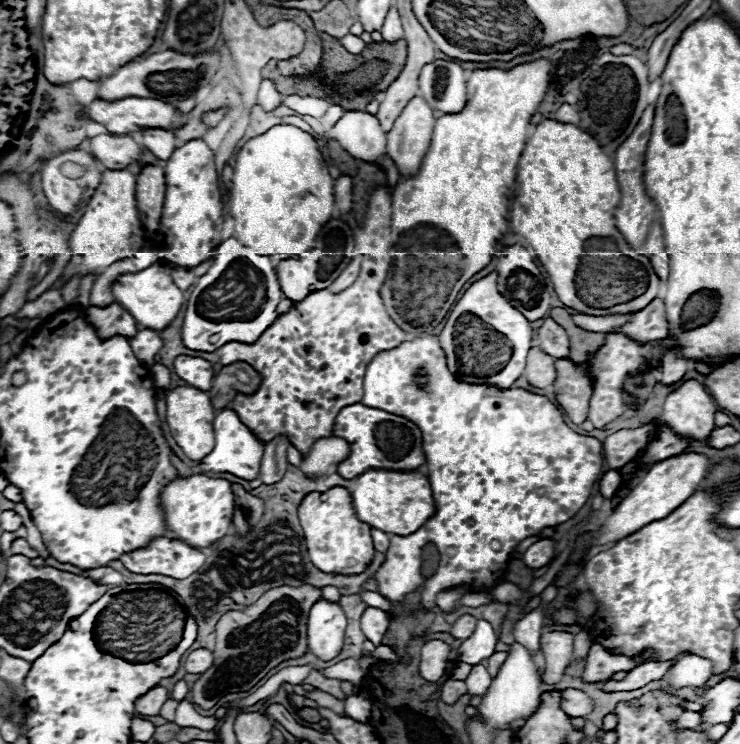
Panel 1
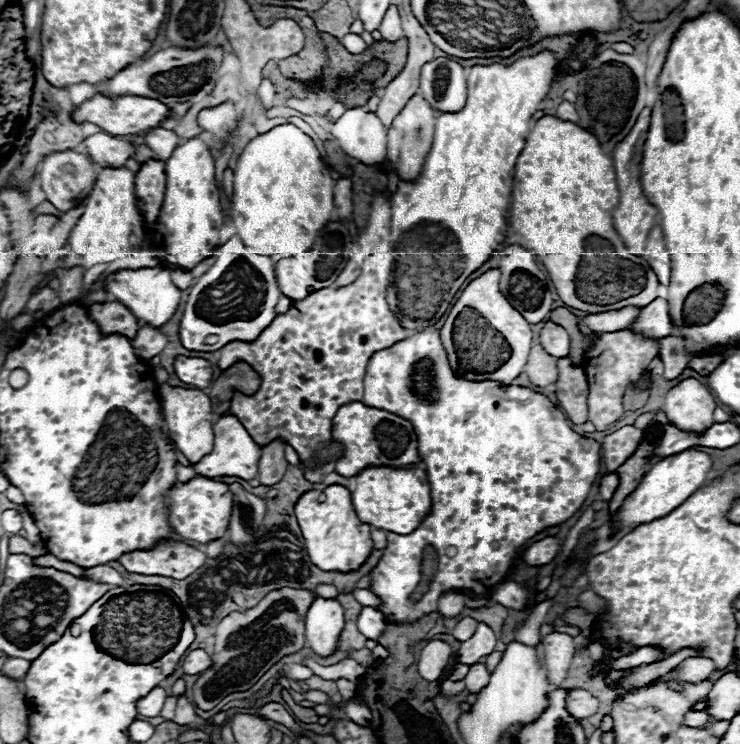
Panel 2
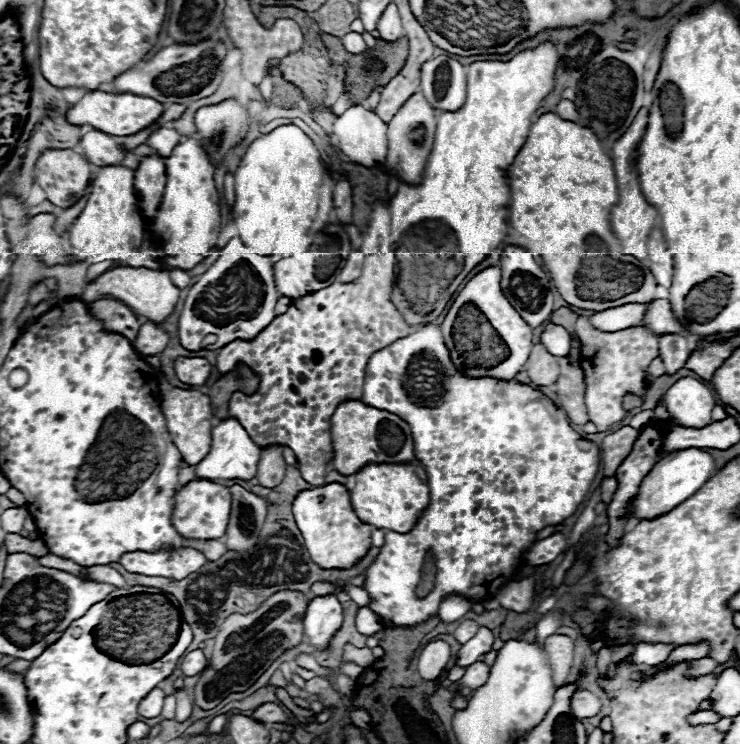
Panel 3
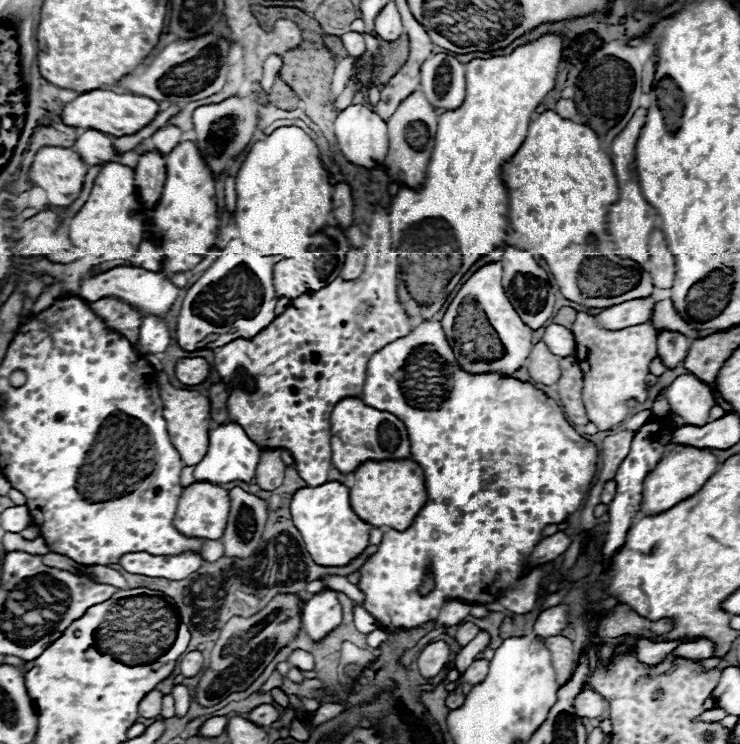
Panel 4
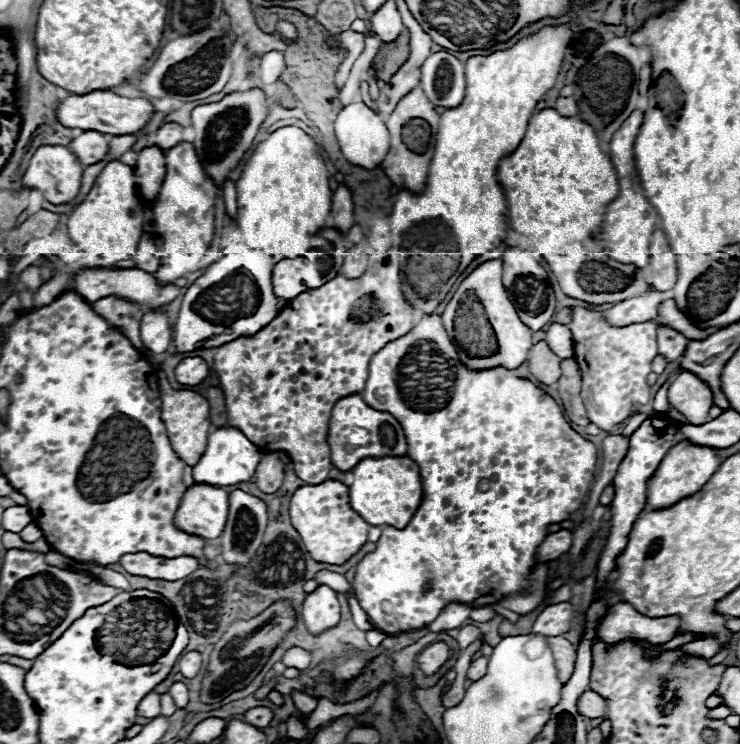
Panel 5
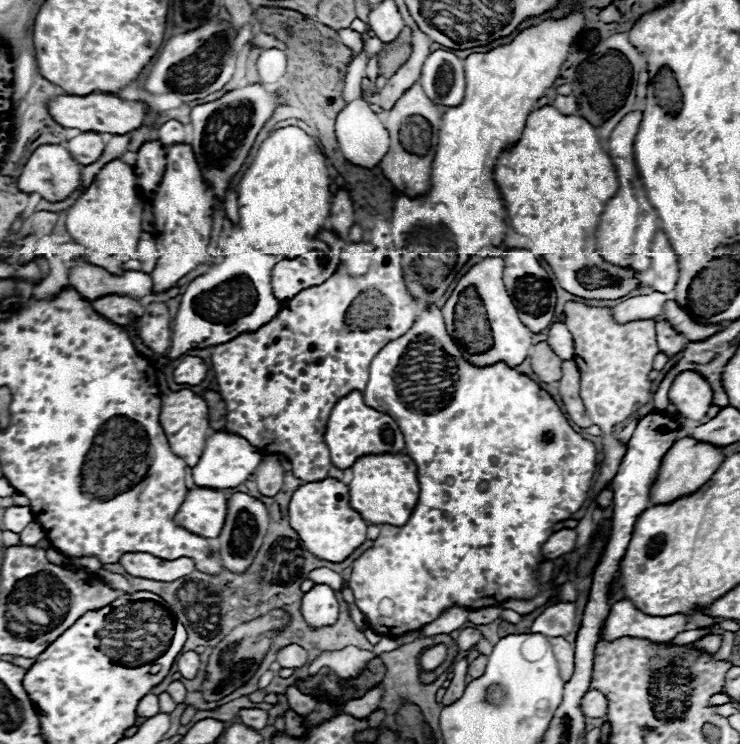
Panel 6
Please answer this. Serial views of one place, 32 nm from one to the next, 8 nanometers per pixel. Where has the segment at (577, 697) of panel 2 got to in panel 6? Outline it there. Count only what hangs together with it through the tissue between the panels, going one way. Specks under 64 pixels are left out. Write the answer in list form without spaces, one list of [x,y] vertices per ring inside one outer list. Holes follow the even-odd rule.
[[[588,690],[584,694],[584,700],[580,702],[580,708],[582,708],[584,716],[600,718],[600,716],[604,716],[608,712],[608,700],[598,690]]]

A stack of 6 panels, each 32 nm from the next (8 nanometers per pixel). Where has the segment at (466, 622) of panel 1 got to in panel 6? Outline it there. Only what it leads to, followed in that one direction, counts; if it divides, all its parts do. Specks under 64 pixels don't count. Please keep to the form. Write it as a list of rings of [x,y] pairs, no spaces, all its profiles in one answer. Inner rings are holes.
[[[464,628],[460,632],[460,638],[458,638],[458,644],[460,644],[460,650],[470,650],[478,640],[480,640],[480,630],[476,628]]]

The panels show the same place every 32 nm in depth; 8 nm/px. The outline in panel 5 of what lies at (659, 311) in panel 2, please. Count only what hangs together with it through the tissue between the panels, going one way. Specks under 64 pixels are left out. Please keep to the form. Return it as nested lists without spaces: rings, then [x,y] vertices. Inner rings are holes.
[[[664,300],[664,302],[660,304],[660,308],[658,308],[658,318],[656,318],[656,320],[658,320],[658,324],[664,324],[664,326],[676,330],[676,332],[682,332],[682,334],[684,334],[686,338],[690,338],[690,340],[702,340],[702,338],[706,338],[706,336],[710,336],[710,334],[716,332],[716,328],[706,328],[706,330],[696,328],[696,326],[676,308],[674,300]]]

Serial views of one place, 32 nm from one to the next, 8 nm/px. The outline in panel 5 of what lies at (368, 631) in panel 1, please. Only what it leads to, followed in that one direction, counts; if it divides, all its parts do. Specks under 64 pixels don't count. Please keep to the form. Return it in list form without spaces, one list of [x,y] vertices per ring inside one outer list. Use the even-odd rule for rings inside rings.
[[[346,596],[348,598],[348,602],[350,602],[350,608],[352,608],[352,618],[354,618],[354,624],[356,624],[356,628],[358,630],[362,630],[362,632],[368,632],[368,630],[374,630],[374,626],[370,624],[370,618],[368,618],[368,614],[360,608],[360,604],[358,604],[358,600],[356,598],[352,598],[352,596]]]

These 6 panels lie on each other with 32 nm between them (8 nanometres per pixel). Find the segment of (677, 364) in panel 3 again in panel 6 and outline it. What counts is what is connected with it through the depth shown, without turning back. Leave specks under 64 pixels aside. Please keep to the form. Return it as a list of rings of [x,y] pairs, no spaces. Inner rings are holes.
[[[658,320],[658,324],[656,324],[656,338],[658,338],[658,344],[660,344],[660,352],[664,352],[668,358],[680,354],[684,350],[684,346],[686,346],[684,334],[676,332],[664,320]]]

